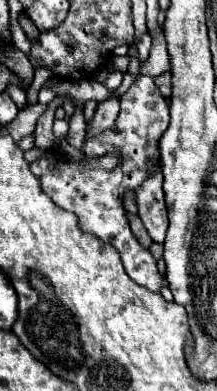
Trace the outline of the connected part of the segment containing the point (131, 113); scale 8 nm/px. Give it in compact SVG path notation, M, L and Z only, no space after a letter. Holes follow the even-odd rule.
M150 76L136 78L136 82L128 88L128 92L120 98L120 102L122 102L120 114L114 124L116 130L107 129L96 136L86 134L80 152L88 160L72 160L72 158L56 160L52 152L34 160L30 164L30 170L32 174L38 176L42 190L52 198L52 202L56 202L56 206L78 216L78 226L82 232L94 234L96 238L100 238L106 244L112 244L120 252L124 270L136 284L148 288L150 292L160 292L160 288L166 286L166 278L158 274L154 256L134 238L122 200L126 190L136 190L152 172L158 170L160 164L158 140L170 124L168 104L160 94L160 90L156 88L154 78ZM106 154L120 154L120 164L114 170L88 166L90 158L100 158Z

